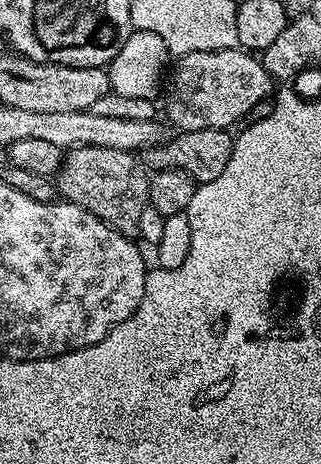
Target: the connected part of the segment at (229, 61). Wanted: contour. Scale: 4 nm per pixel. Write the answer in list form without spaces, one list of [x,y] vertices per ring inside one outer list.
[[[241,47],[236,49],[217,49],[216,51],[192,51],[191,53],[183,53],[181,56],[177,58],[178,61],[174,65],[174,70],[169,70],[168,76],[164,81],[164,93],[166,89],[166,117],[165,120],[175,126],[173,127],[175,130],[187,133],[188,131],[204,131],[205,129],[224,129],[229,130],[231,128],[230,125],[234,125],[237,123],[241,117],[246,117],[250,112],[253,111],[254,108],[257,107],[258,104],[261,103],[262,100],[265,99],[266,96],[270,93],[270,85],[272,86],[272,78],[268,70],[262,66],[261,60],[253,52],[247,51]]]

